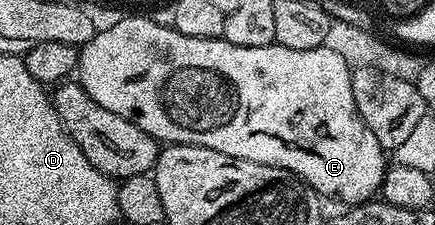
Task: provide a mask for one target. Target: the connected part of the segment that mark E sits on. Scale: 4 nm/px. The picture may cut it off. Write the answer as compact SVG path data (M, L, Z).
M127 16L108 28L100 27L88 44L79 48L79 67L77 69L77 82L93 98L93 102L105 106L105 110L113 110L113 114L121 114L121 118L129 118L145 134L153 139L168 144L192 144L205 146L209 150L221 150L221 154L229 154L229 158L241 158L249 162L261 162L265 166L283 168L299 177L303 183L319 193L320 197L332 196L335 200L344 200L344 205L354 206L364 203L376 195L383 186L383 173L385 163L383 156L385 149L373 138L373 130L365 126L365 122L357 114L357 106L353 102L351 89L351 74L353 68L347 64L345 58L325 47L313 50L289 50L285 46L273 43L269 46L233 46L233 42L225 39L189 38L181 34L176 28L166 23L158 24L147 16Z

